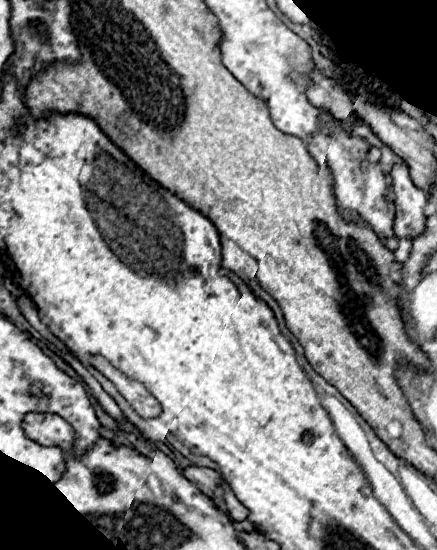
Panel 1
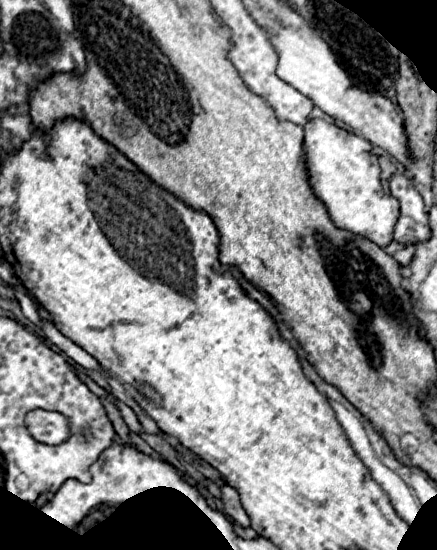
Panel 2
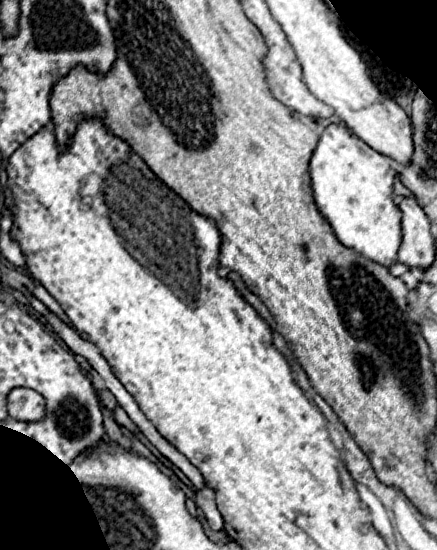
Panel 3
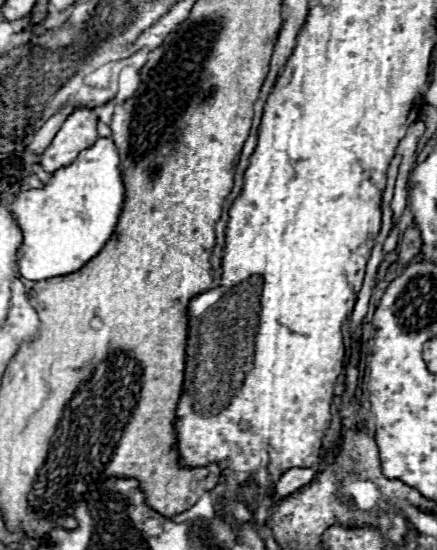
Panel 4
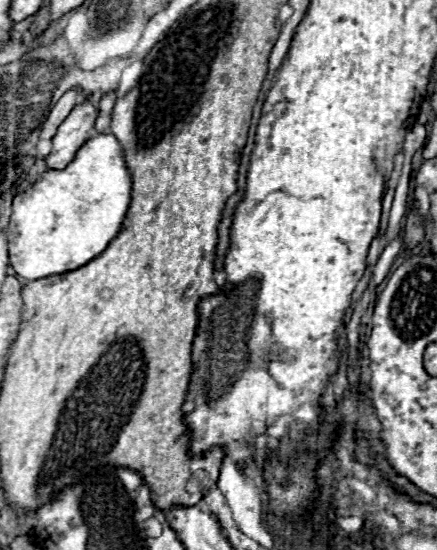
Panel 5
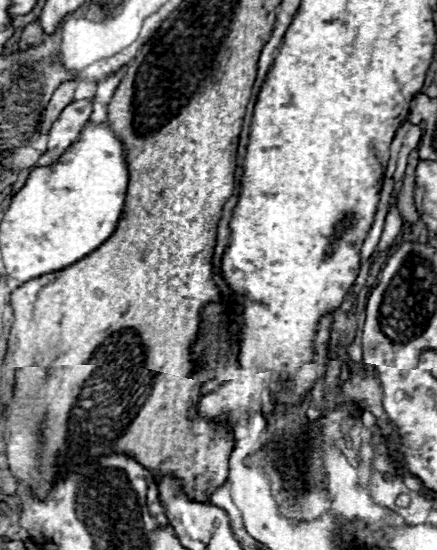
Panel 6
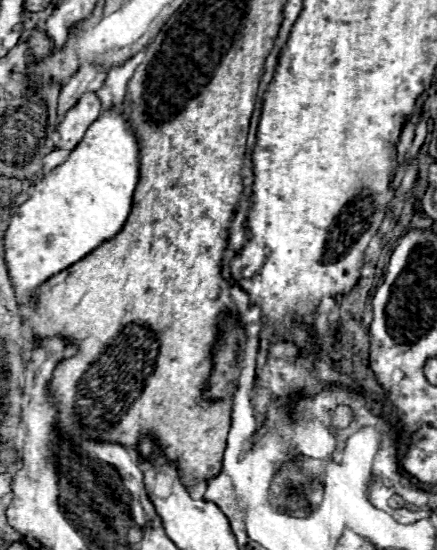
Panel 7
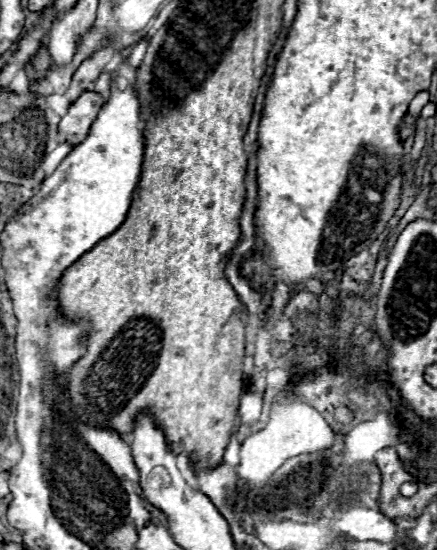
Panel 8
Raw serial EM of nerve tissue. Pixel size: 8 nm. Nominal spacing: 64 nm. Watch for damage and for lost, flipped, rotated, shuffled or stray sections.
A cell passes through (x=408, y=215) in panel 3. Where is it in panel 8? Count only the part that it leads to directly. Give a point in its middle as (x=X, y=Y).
(x=76, y=125)

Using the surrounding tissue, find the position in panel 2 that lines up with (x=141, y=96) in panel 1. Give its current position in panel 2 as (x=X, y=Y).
(x=138, y=92)

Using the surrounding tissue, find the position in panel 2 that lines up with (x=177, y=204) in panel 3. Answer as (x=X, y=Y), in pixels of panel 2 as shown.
(x=170, y=208)

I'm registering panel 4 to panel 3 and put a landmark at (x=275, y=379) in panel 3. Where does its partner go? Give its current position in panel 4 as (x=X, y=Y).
(x=267, y=167)

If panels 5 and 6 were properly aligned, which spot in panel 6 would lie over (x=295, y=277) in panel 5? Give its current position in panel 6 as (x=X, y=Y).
(x=288, y=276)

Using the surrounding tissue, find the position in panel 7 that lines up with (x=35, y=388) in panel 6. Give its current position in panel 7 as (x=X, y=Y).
(x=28, y=387)

